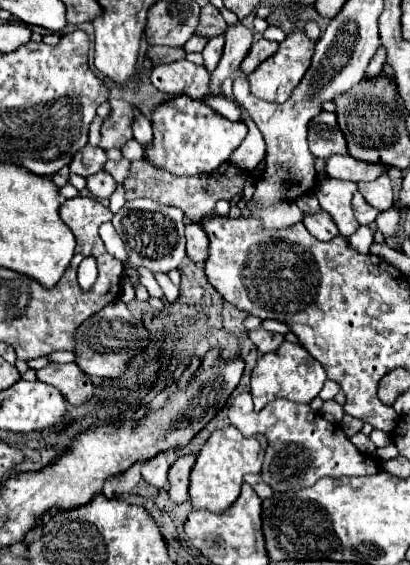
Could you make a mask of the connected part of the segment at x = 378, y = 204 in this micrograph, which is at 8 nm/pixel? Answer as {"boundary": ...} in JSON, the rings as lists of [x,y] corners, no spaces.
{"boundary":[[[381,176],[373,182],[359,182],[357,186],[359,186],[359,192],[373,208],[387,210],[387,206],[393,204],[393,188],[389,182],[389,176]]]}

